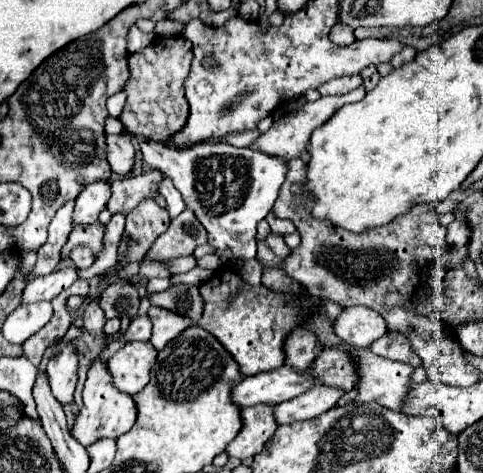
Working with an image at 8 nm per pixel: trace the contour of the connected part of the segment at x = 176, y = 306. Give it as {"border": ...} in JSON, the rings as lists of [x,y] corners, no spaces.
{"border":[[[177,284],[177,286],[171,286],[165,292],[149,294],[149,302],[153,306],[167,308],[167,310],[171,310],[175,314],[187,316],[187,318],[193,320],[193,324],[197,324],[197,320],[203,314],[203,298],[201,298],[197,286]]]}

